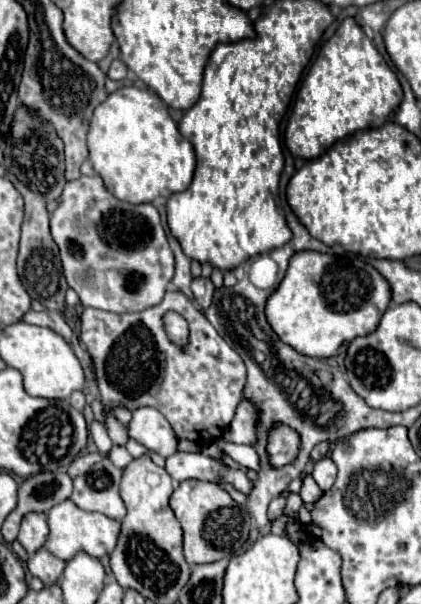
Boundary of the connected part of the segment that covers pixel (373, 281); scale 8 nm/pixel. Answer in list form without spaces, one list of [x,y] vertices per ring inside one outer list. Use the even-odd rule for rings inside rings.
[[[302,251],[290,259],[286,277],[266,301],[266,319],[274,333],[298,353],[328,359],[356,337],[376,331],[382,313],[392,301],[390,285],[370,263],[360,257],[334,257]]]

